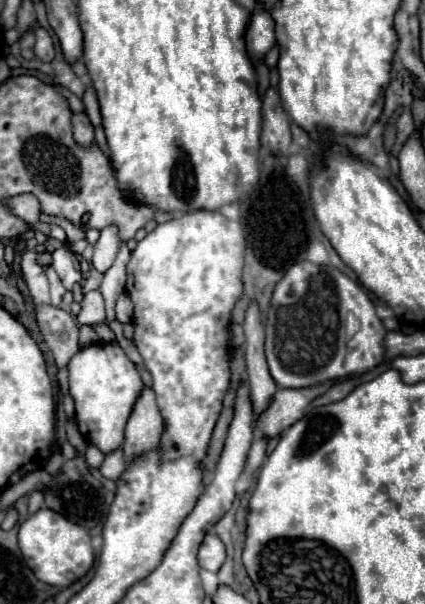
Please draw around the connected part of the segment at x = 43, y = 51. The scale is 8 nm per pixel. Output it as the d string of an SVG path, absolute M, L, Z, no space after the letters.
M39 28L35 36L37 36L37 42L35 42L35 54L37 54L37 58L43 60L43 62L51 62L55 58L55 46L53 46L53 40L51 40L49 32Z

